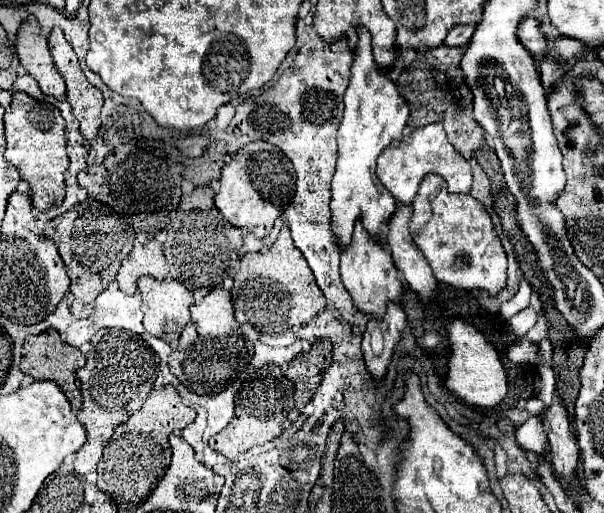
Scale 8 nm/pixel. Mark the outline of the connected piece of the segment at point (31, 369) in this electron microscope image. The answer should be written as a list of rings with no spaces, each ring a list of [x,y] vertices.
[[[48,328],[42,334],[32,336],[32,338],[24,340],[24,354],[26,356],[22,356],[22,368],[20,370],[24,374],[30,374],[36,380],[54,380],[62,388],[62,392],[68,396],[72,408],[78,410],[84,402],[82,402],[82,390],[80,390],[80,380],[78,380],[76,372],[82,368],[82,364],[86,360],[84,354],[78,352],[76,348],[72,348],[70,344],[64,344],[62,336],[56,328]]]

